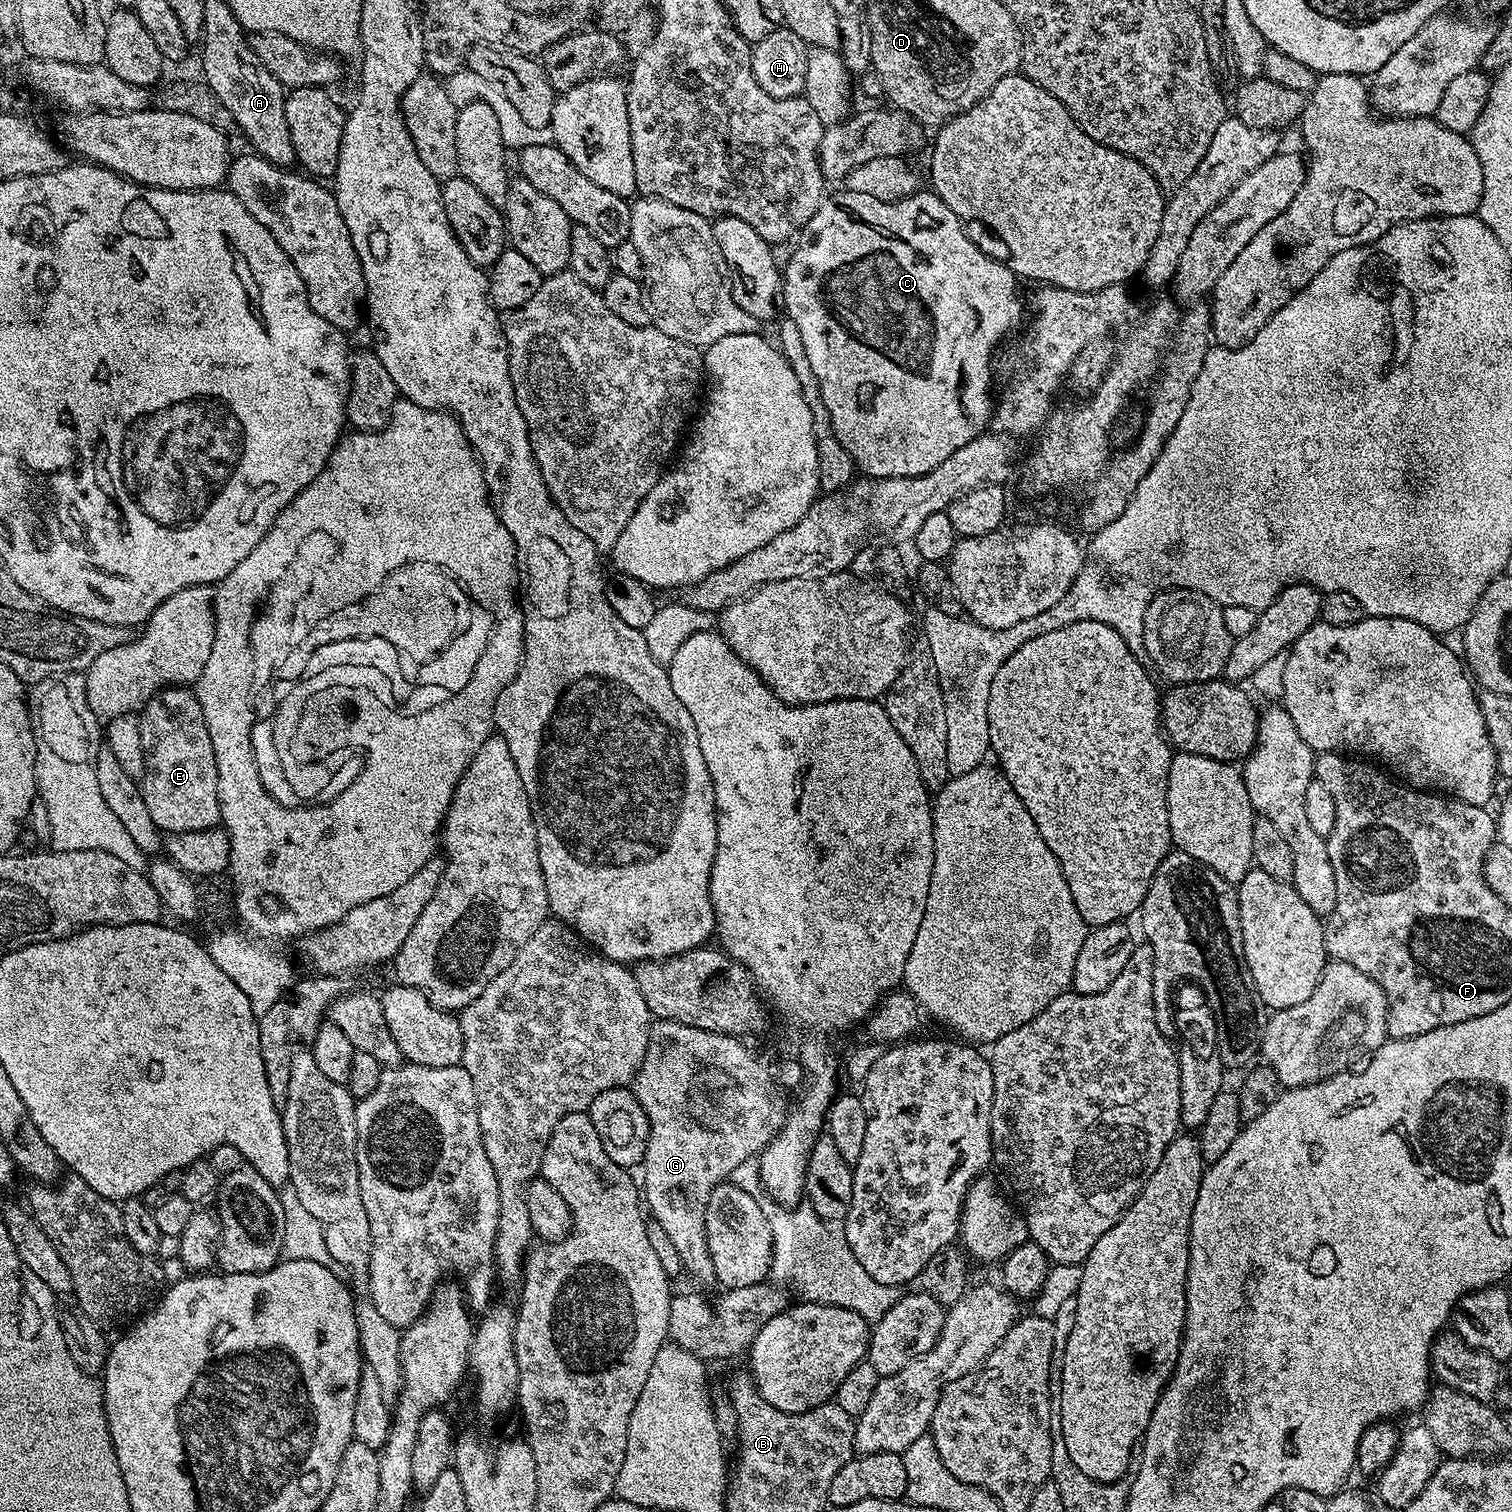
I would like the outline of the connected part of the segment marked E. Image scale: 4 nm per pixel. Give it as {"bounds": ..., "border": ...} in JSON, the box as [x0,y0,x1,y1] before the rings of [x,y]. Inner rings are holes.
{"bounds":[138,686,221,834],"border":[[[188,686],[164,687],[155,692],[145,702],[139,713],[140,729],[142,730],[142,746],[144,747],[144,776],[138,781],[142,798],[145,799],[146,807],[161,833],[171,834],[173,832],[197,832],[207,828],[217,827],[221,823],[220,803],[218,802],[218,766],[214,762],[214,746],[210,742],[210,730],[206,726],[206,718],[202,718],[202,706],[198,702],[195,691]]]}

